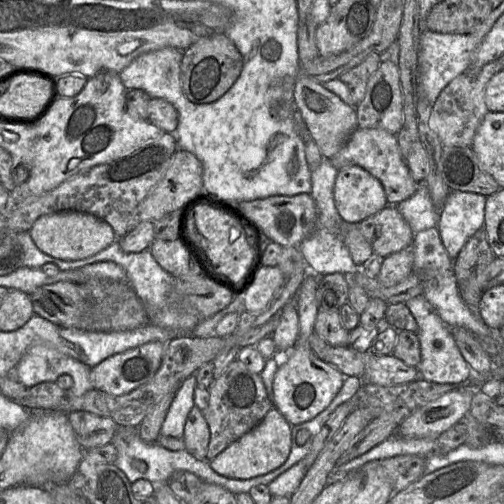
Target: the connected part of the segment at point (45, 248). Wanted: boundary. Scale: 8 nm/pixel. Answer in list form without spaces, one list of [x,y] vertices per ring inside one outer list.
[[[64,210],[39,217],[29,229],[35,245],[44,253],[61,260],[81,260],[104,250],[117,240],[104,220],[85,212]]]

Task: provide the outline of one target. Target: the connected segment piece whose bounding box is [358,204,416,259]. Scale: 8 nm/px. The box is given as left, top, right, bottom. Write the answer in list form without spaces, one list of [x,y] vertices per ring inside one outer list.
[[[392,204],[361,221],[358,228],[374,254],[383,259],[409,248],[416,234]]]

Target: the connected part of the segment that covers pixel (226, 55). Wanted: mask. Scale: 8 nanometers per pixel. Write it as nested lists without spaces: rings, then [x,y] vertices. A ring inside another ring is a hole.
[[[225,34],[204,37],[183,52],[181,85],[188,100],[196,104],[218,101],[233,86],[241,74],[243,57]]]

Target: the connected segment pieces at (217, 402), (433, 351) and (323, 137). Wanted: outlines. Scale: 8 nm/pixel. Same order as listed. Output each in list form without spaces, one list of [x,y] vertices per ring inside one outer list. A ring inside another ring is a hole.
[[[234,359],[225,368],[221,376],[211,383],[207,390],[209,392],[208,406],[201,412],[210,432],[205,457],[205,460],[209,462],[231,443],[253,429],[272,409],[272,403],[267,395],[260,373],[251,372],[237,359]]]
[[[424,296],[410,298],[404,304],[418,324],[417,336],[420,342],[421,360],[417,365],[420,376],[430,382],[441,384],[461,384],[468,381],[472,367],[465,361],[447,326],[436,309]]]
[[[300,65],[300,73],[295,79],[295,85],[294,85],[294,105],[295,108],[300,112],[302,120],[304,122],[305,128],[308,130],[310,137],[314,140],[314,142],[317,144],[323,158],[332,158],[335,154],[339,152],[339,150],[345,145],[350,135],[357,129],[357,115],[356,110],[354,107],[348,106],[345,103],[341,101],[341,99],[336,96],[335,94],[331,93],[327,89],[324,88],[324,86],[321,83],[318,83],[308,76],[301,73],[301,65]]]

